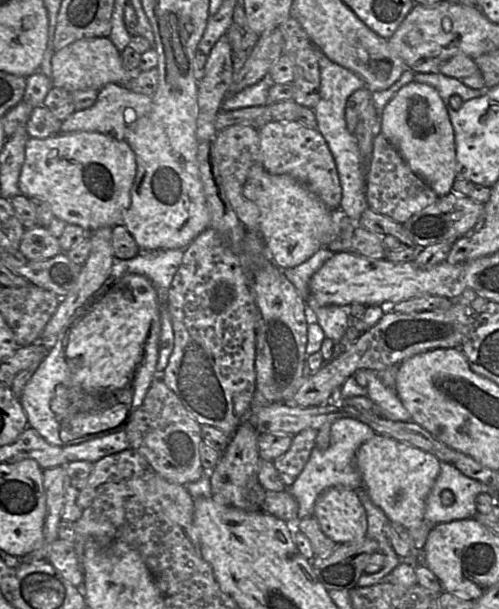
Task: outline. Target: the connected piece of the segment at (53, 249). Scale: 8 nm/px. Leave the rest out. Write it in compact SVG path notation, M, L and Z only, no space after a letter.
M42 225L25 228L18 249L27 259L33 261L43 261L62 252L59 239Z

